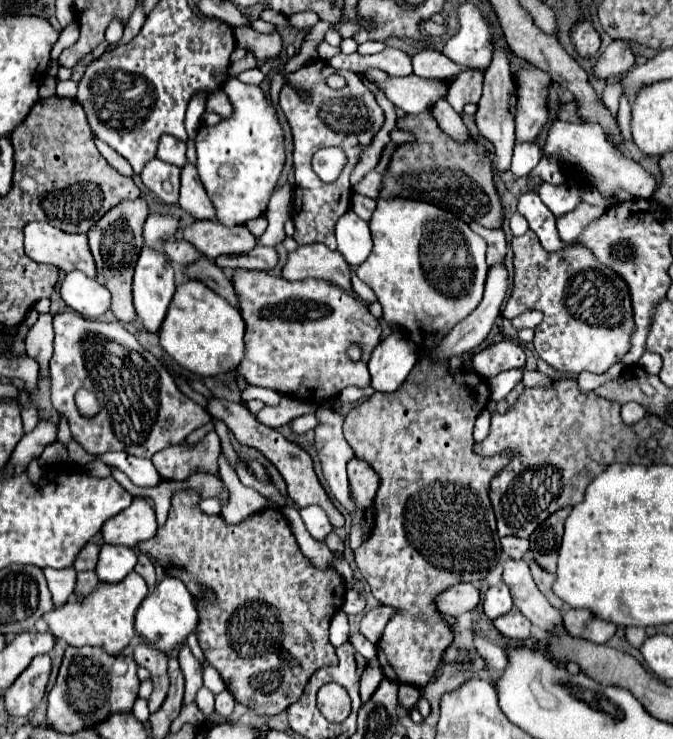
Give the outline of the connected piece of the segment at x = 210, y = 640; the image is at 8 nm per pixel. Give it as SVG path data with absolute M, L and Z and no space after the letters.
M175 491L167 523L157 529L153 539L139 547L143 553L151 553L169 575L185 581L193 597L201 597L201 585L215 591L217 599L213 605L199 603L201 623L197 637L205 659L219 671L239 703L257 715L271 717L283 713L299 701L309 677L319 667L339 663L335 647L329 643L329 621L341 609L345 587L337 573L319 571L307 561L285 517L277 509L261 509L237 525L227 525L219 515L201 513L197 507L199 501L195 491Z

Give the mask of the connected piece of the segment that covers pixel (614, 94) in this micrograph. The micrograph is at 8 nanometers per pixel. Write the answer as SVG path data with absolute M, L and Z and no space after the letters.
M619 83L608 84L603 90L602 99L608 109L611 109L611 112L615 117L617 117L617 111L619 109L619 100L623 95L623 88Z

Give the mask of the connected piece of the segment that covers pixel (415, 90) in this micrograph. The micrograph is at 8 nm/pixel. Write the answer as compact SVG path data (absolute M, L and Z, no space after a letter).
M367 69L365 79L383 89L385 97L405 113L421 113L431 109L437 99L447 95L447 85L439 79L423 79L417 75L395 77L381 69Z

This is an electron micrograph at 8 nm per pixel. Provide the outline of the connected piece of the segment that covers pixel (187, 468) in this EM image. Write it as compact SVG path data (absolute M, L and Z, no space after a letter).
M211 431L195 447L189 449L185 443L167 447L155 453L151 461L155 469L163 475L163 479L185 481L189 479L189 475L197 471L213 473L215 477L219 477L219 465L217 465L219 455L221 455L219 437L215 431Z

